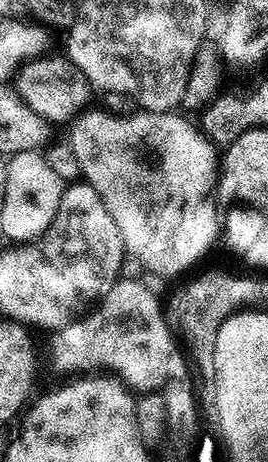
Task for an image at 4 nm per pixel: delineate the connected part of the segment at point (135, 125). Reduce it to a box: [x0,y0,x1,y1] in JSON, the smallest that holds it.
[68,108,220,278]

